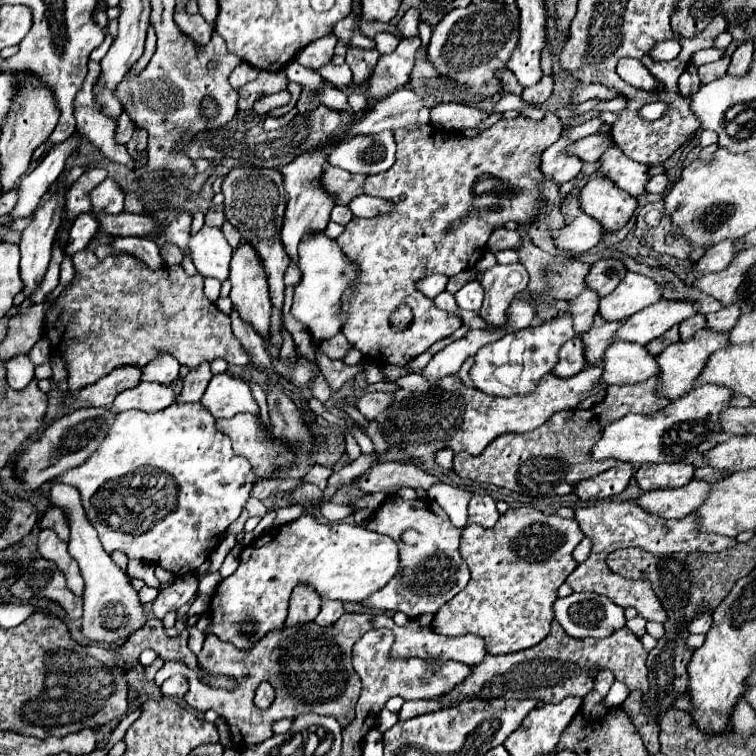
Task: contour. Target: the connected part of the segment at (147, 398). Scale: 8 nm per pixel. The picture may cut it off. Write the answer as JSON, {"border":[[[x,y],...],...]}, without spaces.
{"border":[[[139,383],[137,387],[119,393],[115,397],[115,401],[111,403],[109,411],[115,415],[129,411],[129,409],[155,413],[155,411],[161,411],[161,409],[173,405],[175,399],[177,397],[175,397],[171,385],[165,387],[165,385],[157,385],[157,383]]]}

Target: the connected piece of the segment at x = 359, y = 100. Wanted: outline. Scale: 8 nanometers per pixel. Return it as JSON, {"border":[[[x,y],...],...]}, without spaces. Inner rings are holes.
{"border":[[[353,91],[351,95],[349,95],[349,105],[353,107],[353,111],[365,111],[365,107],[369,107],[369,99],[363,95],[363,93],[357,93],[357,91]]]}

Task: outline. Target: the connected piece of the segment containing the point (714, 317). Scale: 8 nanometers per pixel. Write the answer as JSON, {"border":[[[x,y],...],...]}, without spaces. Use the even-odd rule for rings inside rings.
{"border":[[[723,307],[721,311],[707,315],[705,327],[713,331],[729,331],[737,323],[737,319],[739,319],[739,307]]]}

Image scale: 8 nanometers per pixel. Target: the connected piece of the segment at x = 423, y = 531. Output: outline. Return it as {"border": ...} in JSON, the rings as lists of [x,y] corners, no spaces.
{"border":[[[387,497],[383,501],[383,505],[379,505],[375,509],[375,513],[371,515],[371,519],[367,521],[365,529],[375,531],[375,533],[383,533],[389,535],[397,545],[399,545],[399,573],[379,591],[375,591],[373,595],[369,595],[367,599],[359,601],[365,607],[375,607],[381,611],[403,611],[409,619],[417,619],[425,613],[435,615],[447,601],[451,601],[471,579],[469,567],[467,563],[461,563],[461,553],[459,553],[459,537],[461,537],[461,529],[457,529],[451,521],[449,515],[433,501],[433,499],[415,499],[415,501],[405,501],[401,497]]]}

